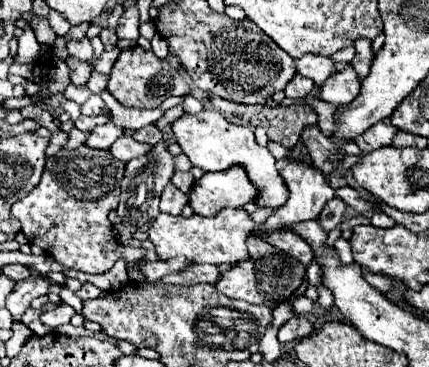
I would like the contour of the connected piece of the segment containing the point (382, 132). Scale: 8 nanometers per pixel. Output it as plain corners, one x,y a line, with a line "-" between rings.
377,122
377,126
371,126
365,134
361,134
361,138
357,138
357,146
361,148
363,154
373,152
381,146
389,146
397,132
399,130
395,126
385,124
385,122

